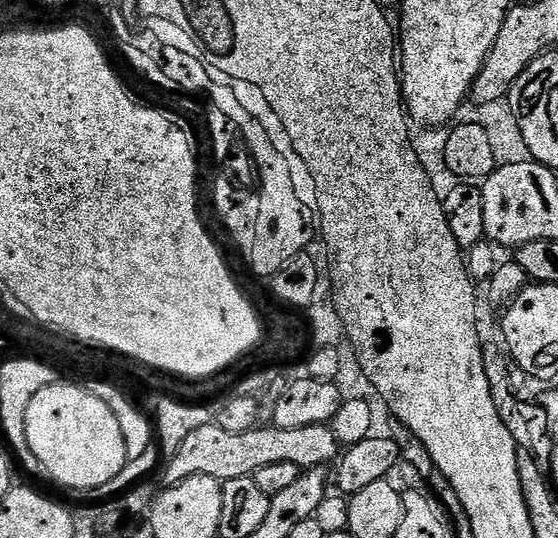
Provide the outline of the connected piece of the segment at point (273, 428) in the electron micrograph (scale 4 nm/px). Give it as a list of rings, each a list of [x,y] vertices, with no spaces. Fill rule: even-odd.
[[[216,423],[201,426],[180,444],[174,457],[165,462],[165,484],[175,485],[192,475],[212,475],[225,483],[241,477],[253,477],[256,470],[269,467],[271,463],[296,463],[299,471],[321,469],[339,456],[340,444],[329,424],[308,427],[280,427],[273,423],[264,425],[248,431],[224,431],[224,427]]]

